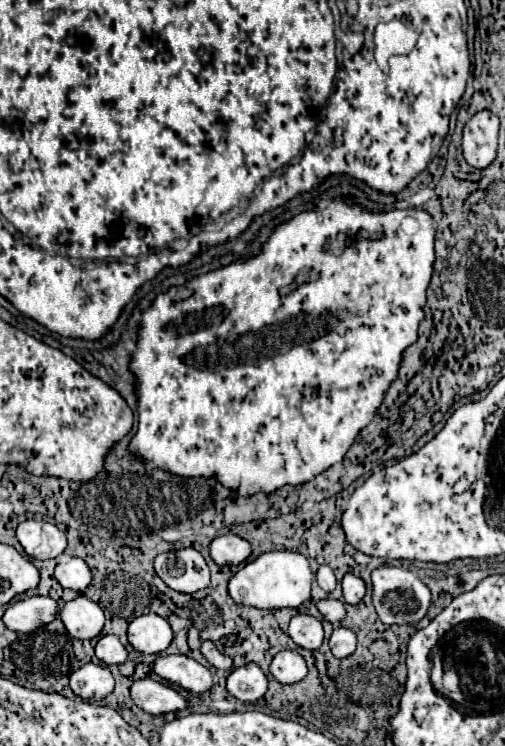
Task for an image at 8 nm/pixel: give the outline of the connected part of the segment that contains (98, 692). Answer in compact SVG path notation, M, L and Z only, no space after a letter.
M85 664L71 674L71 690L87 702L99 702L113 692L113 674L105 666Z

